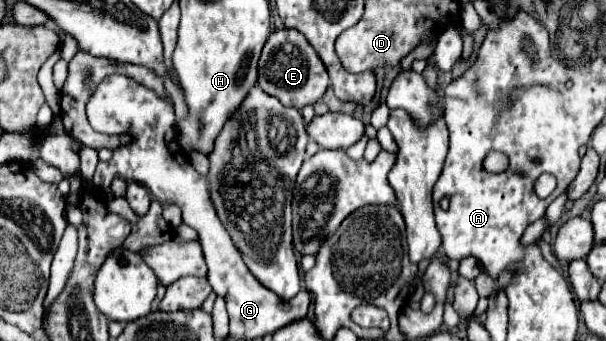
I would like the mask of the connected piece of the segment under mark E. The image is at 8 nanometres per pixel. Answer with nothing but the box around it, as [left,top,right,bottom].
[257,28,329,110]

